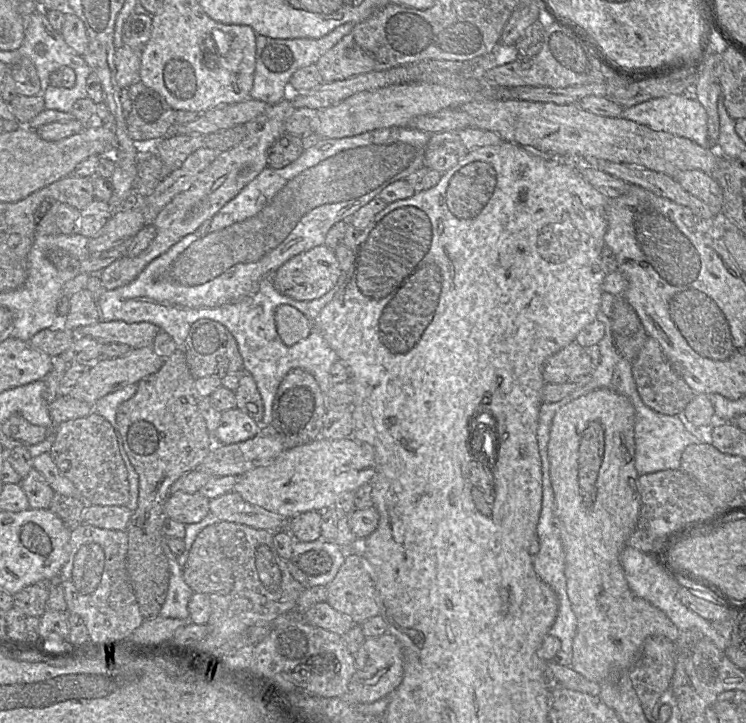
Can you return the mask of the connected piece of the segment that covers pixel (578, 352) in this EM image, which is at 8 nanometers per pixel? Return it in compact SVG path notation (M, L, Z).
M572 341L546 360L542 376L545 383L565 383L589 375L592 370L591 359L585 349Z

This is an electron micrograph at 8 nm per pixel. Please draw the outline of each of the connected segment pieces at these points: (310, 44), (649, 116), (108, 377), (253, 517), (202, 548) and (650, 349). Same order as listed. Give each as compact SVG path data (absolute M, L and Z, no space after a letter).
M345 23L318 39L274 39L257 34L256 66L250 98L263 101L269 106L273 106L280 102L285 97L286 85L292 74L300 68L316 64L321 56L351 32L354 25L353 23Z
M673 94L650 99L624 108L620 117L645 125L654 131L668 132L688 138L702 147L710 147L707 135L707 113L691 94Z
M152 346L131 349L127 354L117 358L100 358L89 365L87 371L78 379L76 384L64 390L69 396L94 405L105 395L120 390L127 385L137 384L143 378L157 372L166 358L157 355Z
M235 491L210 499L209 511L219 521L233 522L273 533L286 530L287 526L285 518L247 502Z
M215 525L204 528L193 542L183 578L194 593L227 595L231 592L232 567L222 552Z
M648 336L638 356L631 363L632 376L642 401L656 412L666 415L681 413L694 396L694 391L675 371L659 342Z

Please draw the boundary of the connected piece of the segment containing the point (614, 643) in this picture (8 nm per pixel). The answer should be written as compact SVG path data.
M600 388L557 410L547 444L554 514L565 552L566 590L577 621L570 667L596 683L613 680L621 672L627 672L637 661L647 637L664 636L674 643L680 635L662 610L630 590L620 562L621 551L635 529L640 511L634 423L635 409L631 401L612 390Z

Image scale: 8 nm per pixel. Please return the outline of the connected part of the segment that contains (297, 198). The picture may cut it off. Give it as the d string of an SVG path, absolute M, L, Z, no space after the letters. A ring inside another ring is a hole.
M389 127L340 139L320 139L288 166L281 169L264 168L214 216L151 261L132 282L106 290L97 302L101 320L152 323L169 334L179 348L182 348L190 327L197 320L207 318L221 323L237 341L243 368L251 373L256 382L264 406L261 425L271 424L273 403L279 384L294 368L301 368L312 374L321 391L326 394L334 385L329 372L338 360L337 354L315 328L307 338L292 346L286 346L277 333L274 315L278 306L289 305L314 322L342 285L337 283L318 299L297 301L277 291L274 286L276 272L294 256L323 245L333 225L350 219L388 185L405 180L423 168L429 138L429 133L420 130Z

